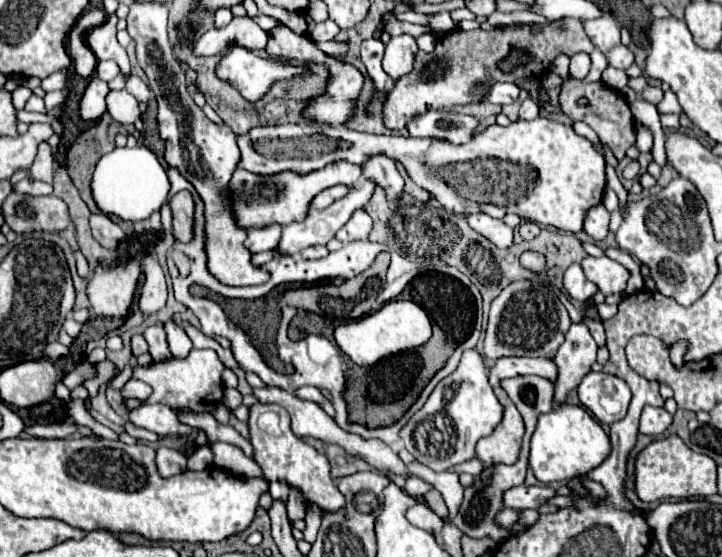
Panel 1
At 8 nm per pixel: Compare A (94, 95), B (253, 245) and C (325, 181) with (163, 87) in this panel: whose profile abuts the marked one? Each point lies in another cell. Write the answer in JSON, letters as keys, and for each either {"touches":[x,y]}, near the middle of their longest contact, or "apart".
{"A":"apart","B":{"touches":[245,244]},"C":{"touches":[232,203]}}

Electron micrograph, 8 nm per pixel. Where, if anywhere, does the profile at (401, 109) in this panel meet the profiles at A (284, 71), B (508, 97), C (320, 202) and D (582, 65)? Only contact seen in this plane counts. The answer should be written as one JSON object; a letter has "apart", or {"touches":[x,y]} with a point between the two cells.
{"A":"apart","B":{"touches":[497,82]},"C":"apart","D":{"touches":[579,52]}}

